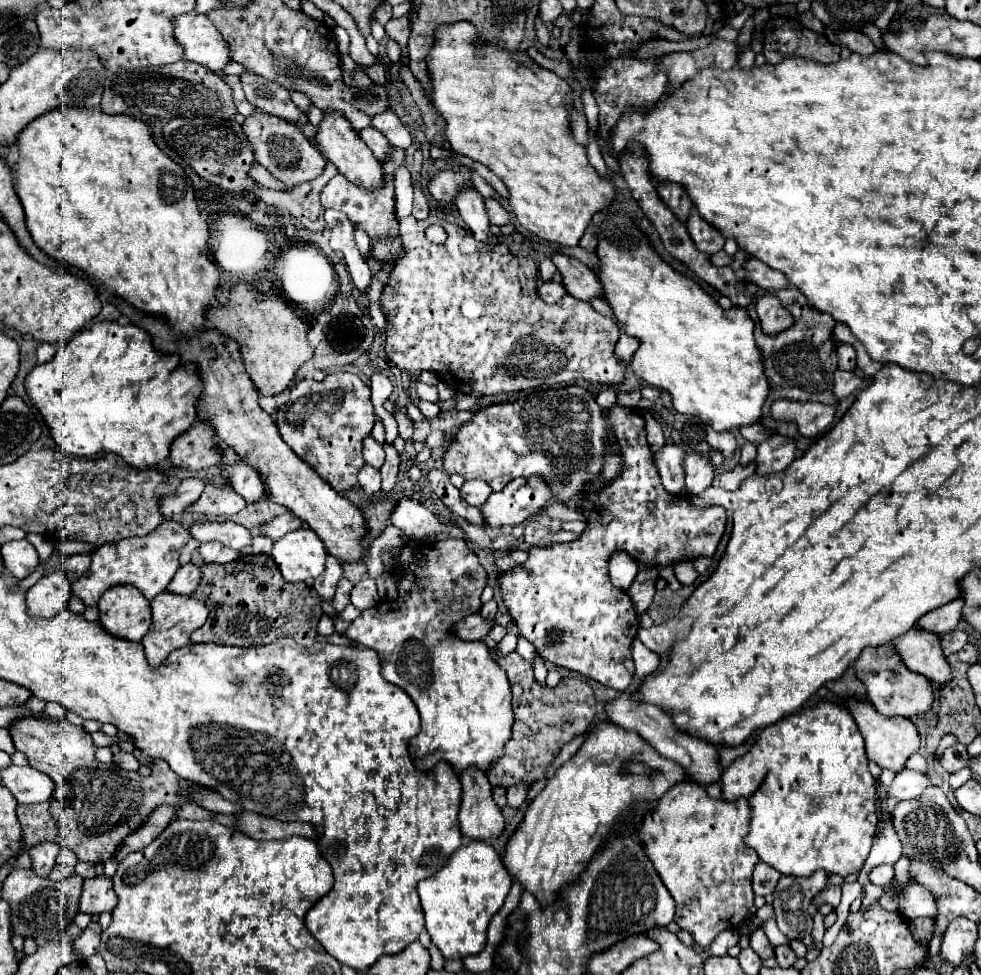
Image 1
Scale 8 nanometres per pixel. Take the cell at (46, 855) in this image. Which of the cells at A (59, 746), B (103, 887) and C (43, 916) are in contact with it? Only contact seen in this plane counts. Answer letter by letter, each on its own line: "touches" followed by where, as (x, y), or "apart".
A: touches (45, 841)
B: apart
C: touches (38, 875)

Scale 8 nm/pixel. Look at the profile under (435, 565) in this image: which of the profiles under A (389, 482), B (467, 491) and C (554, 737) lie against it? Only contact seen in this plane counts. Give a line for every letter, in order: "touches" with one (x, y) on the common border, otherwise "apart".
A: apart
B: apart
C: touches (513, 715)

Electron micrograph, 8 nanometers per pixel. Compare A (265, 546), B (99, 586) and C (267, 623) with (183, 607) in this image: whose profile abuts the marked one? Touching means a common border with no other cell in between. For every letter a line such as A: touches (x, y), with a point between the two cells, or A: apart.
A: apart
B: touches (157, 595)
C: touches (206, 618)

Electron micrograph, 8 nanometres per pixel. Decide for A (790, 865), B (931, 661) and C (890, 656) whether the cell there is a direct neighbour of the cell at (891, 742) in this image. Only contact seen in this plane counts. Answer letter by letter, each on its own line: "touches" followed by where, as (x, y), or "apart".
A: touches (858, 730)
B: apart
C: touches (886, 715)

